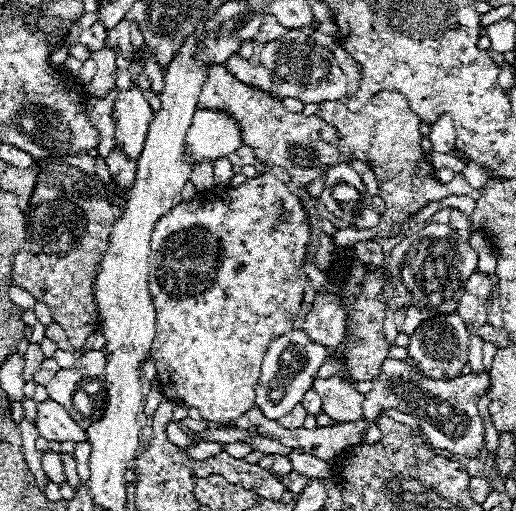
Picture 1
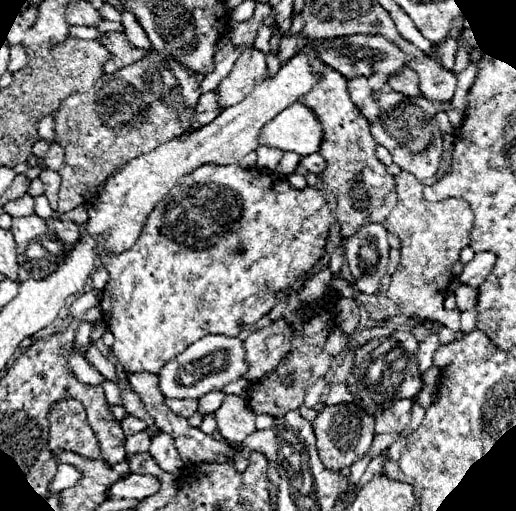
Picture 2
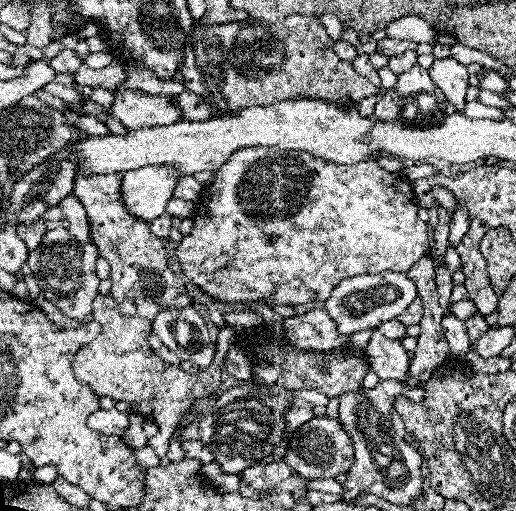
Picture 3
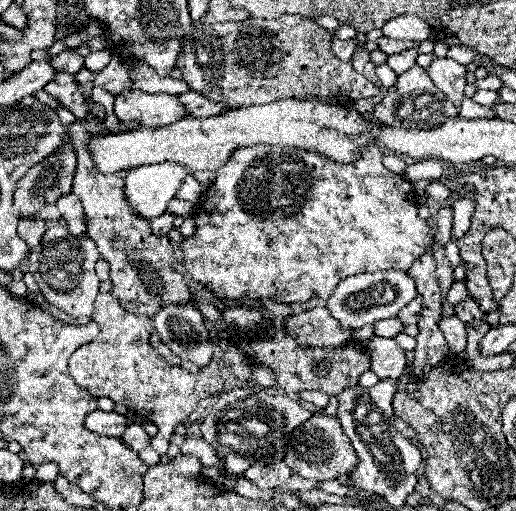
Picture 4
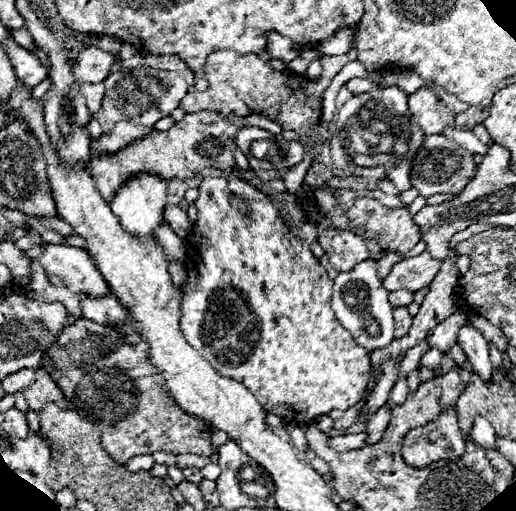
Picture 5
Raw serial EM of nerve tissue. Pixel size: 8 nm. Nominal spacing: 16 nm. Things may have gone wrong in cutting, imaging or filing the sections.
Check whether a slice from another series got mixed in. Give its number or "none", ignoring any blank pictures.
none

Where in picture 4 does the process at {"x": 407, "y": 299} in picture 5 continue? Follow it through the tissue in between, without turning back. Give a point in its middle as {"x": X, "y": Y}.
{"x": 389, "y": 328}

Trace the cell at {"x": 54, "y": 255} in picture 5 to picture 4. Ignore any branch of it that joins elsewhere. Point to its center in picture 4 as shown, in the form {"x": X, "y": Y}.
{"x": 133, "y": 109}

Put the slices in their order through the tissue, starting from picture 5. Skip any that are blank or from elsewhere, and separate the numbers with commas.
5, 1, 3, 2, 4

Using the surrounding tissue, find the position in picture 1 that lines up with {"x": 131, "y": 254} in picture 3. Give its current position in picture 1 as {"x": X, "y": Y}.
{"x": 275, "y": 131}

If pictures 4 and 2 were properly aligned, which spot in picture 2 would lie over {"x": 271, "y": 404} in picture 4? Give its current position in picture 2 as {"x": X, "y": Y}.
{"x": 348, "y": 367}

